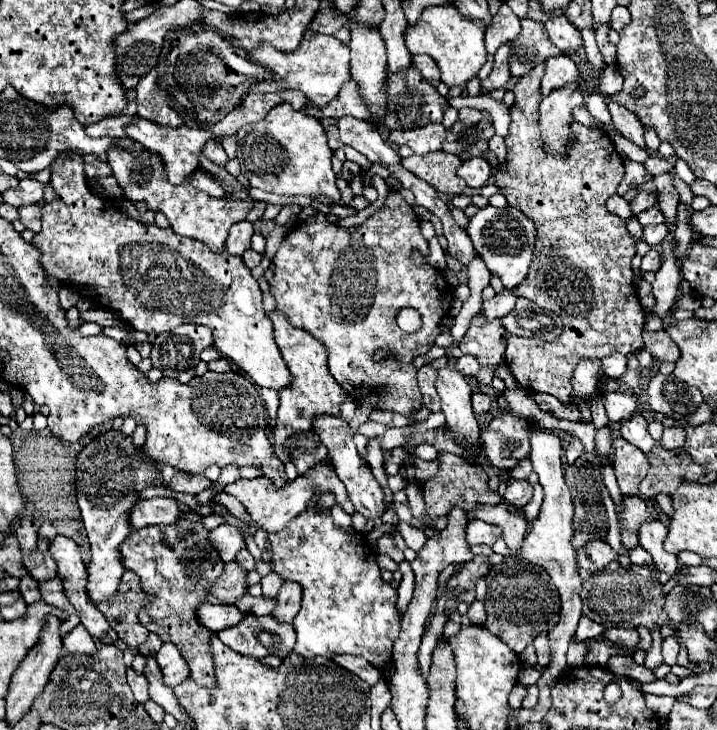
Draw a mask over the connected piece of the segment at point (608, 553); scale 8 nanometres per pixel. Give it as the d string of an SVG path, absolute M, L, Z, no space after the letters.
M591 541L583 551L579 551L579 575L587 579L595 571L601 571L607 563L617 561L617 553L605 541Z

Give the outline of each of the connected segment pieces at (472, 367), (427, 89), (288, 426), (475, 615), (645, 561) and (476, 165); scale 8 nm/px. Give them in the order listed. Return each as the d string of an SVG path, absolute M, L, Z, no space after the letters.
M464 355L455 359L455 368L465 376L475 376L481 366L471 355Z
M411 63L411 71L407 71L407 75L395 75L389 71L389 75L387 75L387 123L385 123L387 129L415 129L415 127L425 127L427 123L437 123L443 117L443 103L447 107L447 99L441 97L437 93L437 89L419 75L419 69L413 63Z
M281 311L269 313L269 319L275 325L275 341L277 341L281 353L283 353L283 359L295 379L289 387L279 391L281 407L279 407L279 415L277 415L277 427L273 431L275 451L283 463L289 463L289 453L285 451L285 441L289 439L289 435L293 435L295 431L311 429L311 419L317 413L339 415L339 405L347 399L347 393L343 391L343 387L339 387L335 383L335 379L331 379L331 373L327 371L327 349L311 333L307 333L299 327L291 327L291 323L287 321L287 317Z
M481 601L471 603L471 607L469 607L469 611L467 611L467 617L469 617L469 621L471 621L473 625L483 625L483 623L485 623L485 617L487 617L483 603L481 603Z
M633 547L633 549L629 549L629 559L631 559L631 563L635 563L635 565L643 565L643 567L649 567L649 565L653 563L651 555L649 555L647 551L643 551L641 547Z
M467 159L463 161L463 165L459 167L457 175L467 183L467 187L483 187L489 177L491 177L491 169L483 159Z

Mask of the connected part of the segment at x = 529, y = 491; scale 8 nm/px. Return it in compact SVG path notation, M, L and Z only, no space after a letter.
M509 479L509 485L507 485L507 491L503 495L505 501L509 501L511 505L517 505L517 507L523 507L531 501L533 497L533 485L525 479Z

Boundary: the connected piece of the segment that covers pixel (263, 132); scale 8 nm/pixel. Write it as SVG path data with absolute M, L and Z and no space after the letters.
M281 103L265 119L239 129L237 139L241 173L249 179L251 187L277 195L325 195L339 201L339 189L331 169L333 151L327 145L323 125L315 117L305 111L295 111L289 103Z

